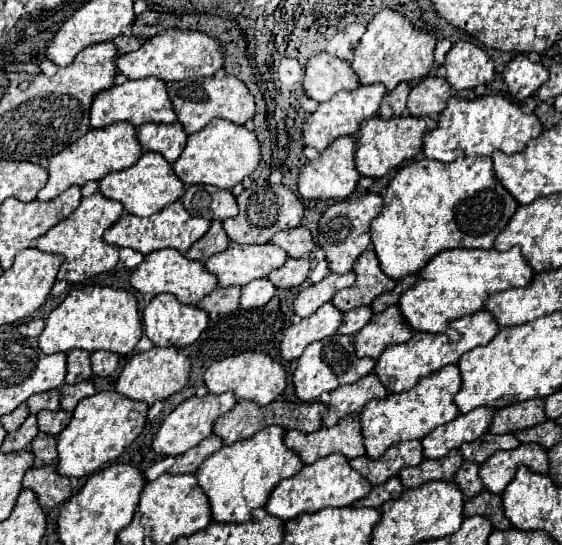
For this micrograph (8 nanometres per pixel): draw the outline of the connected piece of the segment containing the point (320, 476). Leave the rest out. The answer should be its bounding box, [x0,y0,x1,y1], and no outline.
[265,454,373,522]

